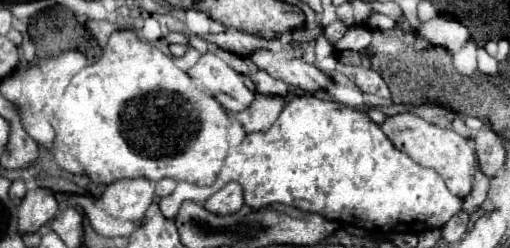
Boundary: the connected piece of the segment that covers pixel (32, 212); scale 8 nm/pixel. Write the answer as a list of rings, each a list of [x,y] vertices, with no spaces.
[[[48,188],[28,190],[18,206],[20,232],[36,232],[42,224],[54,218],[58,212],[58,200]]]

